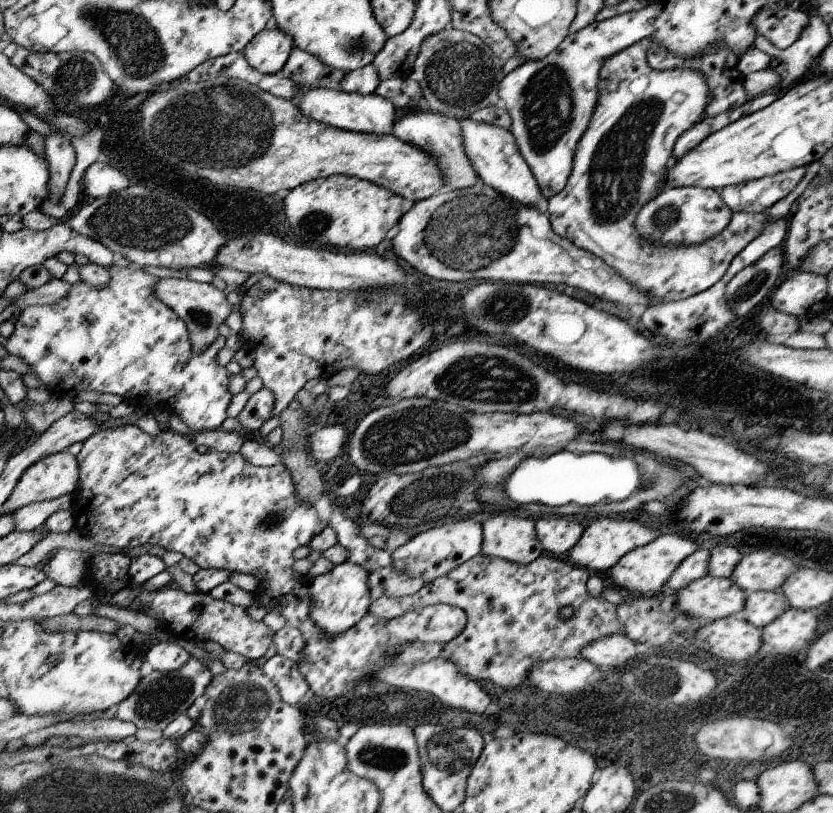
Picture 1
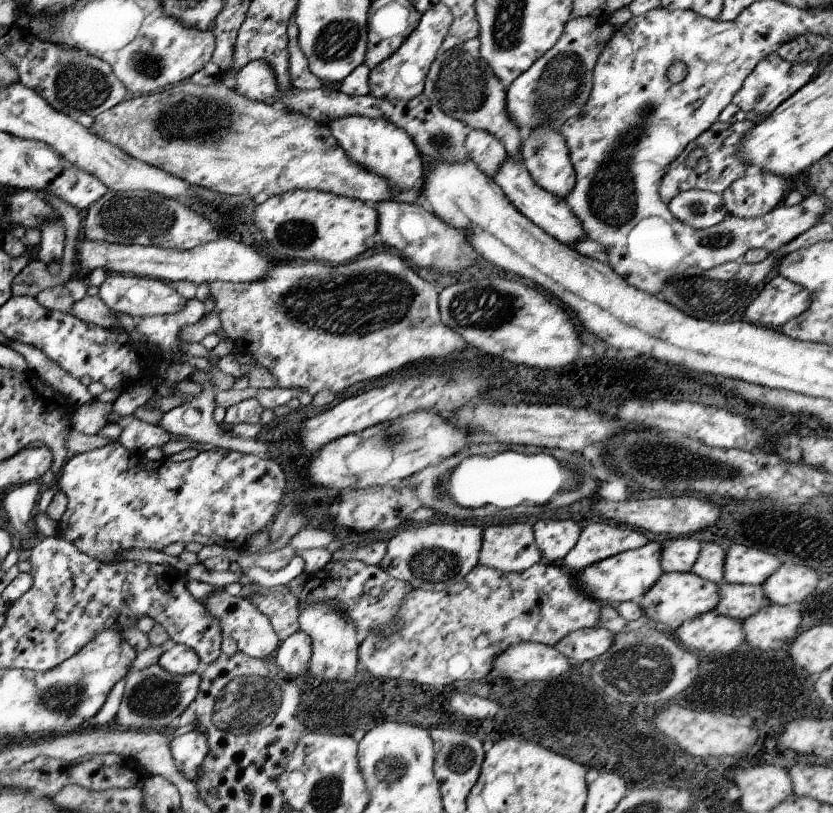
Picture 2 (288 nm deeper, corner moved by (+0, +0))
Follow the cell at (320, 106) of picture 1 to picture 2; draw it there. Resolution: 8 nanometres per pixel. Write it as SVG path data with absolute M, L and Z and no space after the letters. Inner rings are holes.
M341 118L331 122L329 130L355 166L361 166L367 172L387 180L393 202L415 204L417 196L421 196L423 166L421 166L421 154L413 144L411 136L405 134L405 130L397 128L387 120L369 120L369 118Z

